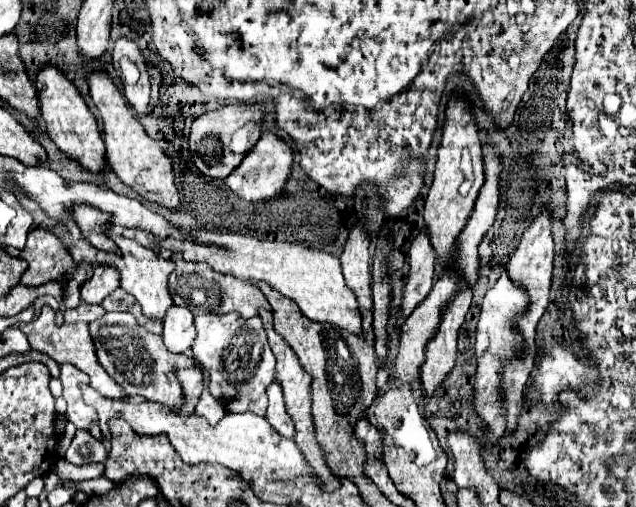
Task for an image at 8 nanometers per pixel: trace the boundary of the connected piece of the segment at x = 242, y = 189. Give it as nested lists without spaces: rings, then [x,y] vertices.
[[[266,130],[256,142],[256,146],[246,154],[242,164],[226,178],[226,184],[242,200],[268,200],[286,186],[286,182],[292,176],[292,164],[294,164],[294,150],[280,136]]]

